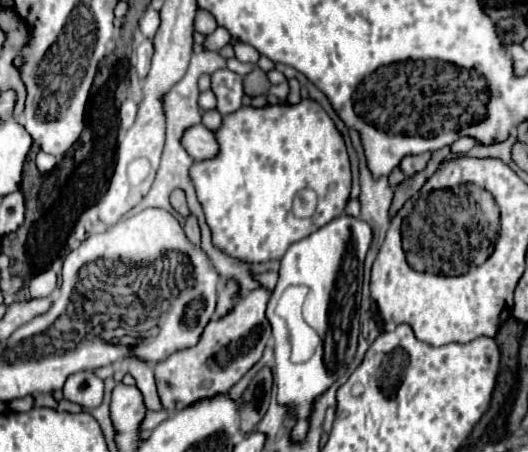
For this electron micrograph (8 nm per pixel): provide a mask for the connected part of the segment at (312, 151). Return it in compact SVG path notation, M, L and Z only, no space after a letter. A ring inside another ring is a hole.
M301 99L297 105L241 107L239 111L223 117L221 127L215 131L215 139L219 143L219 155L215 155L215 159L195 161L191 165L191 183L211 229L213 245L229 257L245 263L280 260L291 243L311 235L311 231L317 231L331 219L345 213L351 193L349 153L343 135L317 101ZM301 189L313 189L317 193L317 209L307 219L295 217L291 209L293 197Z

